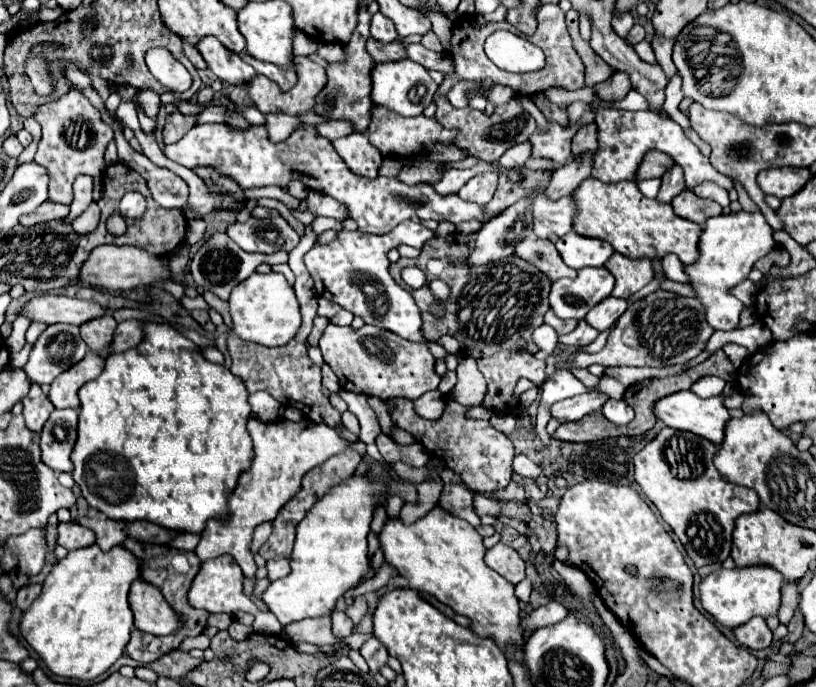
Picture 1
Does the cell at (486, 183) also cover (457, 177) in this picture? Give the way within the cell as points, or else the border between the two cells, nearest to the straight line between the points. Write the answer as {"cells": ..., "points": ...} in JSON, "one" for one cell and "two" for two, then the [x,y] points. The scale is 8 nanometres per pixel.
{"cells":"two","points":[[458,194],[458,191],[472,177],[482,173],[499,173]]}

